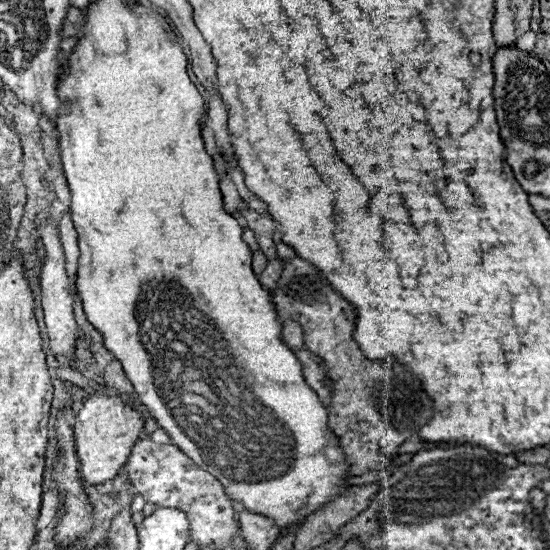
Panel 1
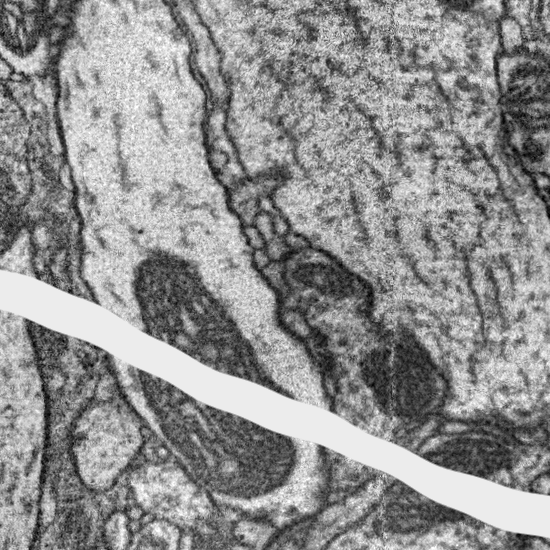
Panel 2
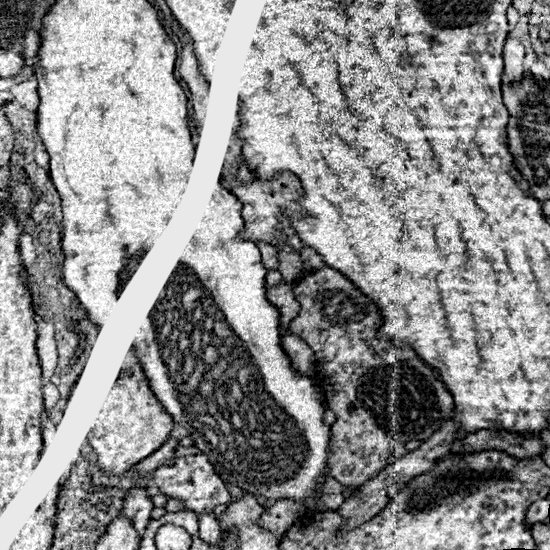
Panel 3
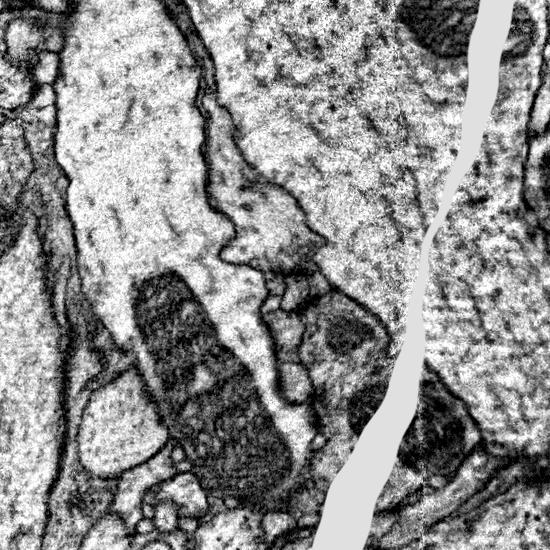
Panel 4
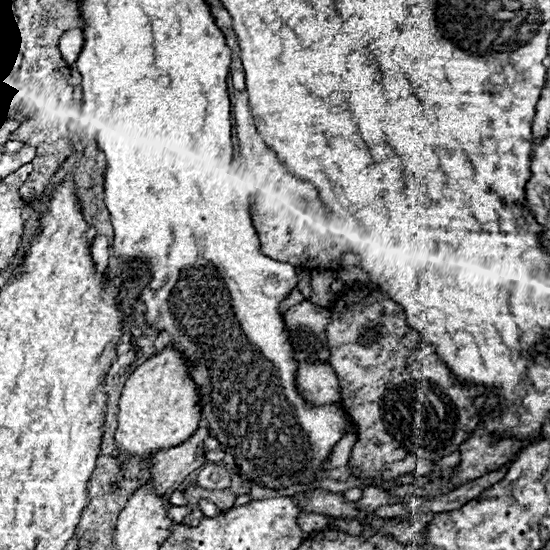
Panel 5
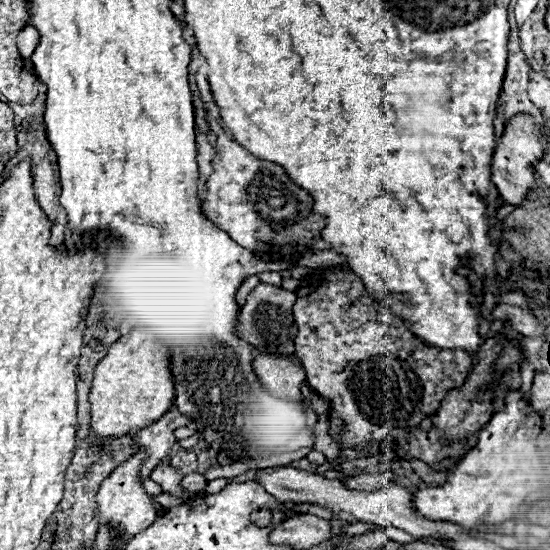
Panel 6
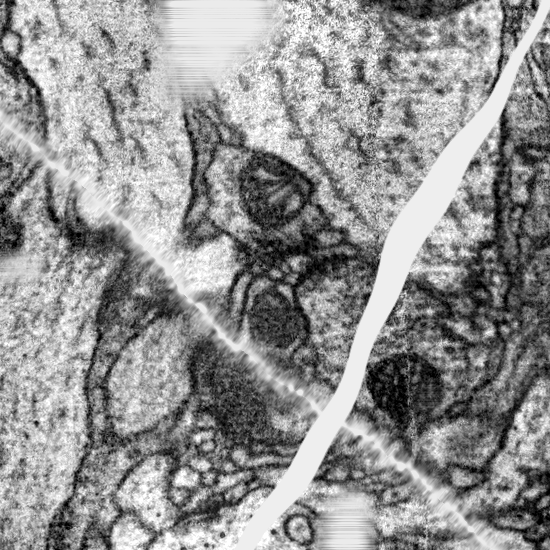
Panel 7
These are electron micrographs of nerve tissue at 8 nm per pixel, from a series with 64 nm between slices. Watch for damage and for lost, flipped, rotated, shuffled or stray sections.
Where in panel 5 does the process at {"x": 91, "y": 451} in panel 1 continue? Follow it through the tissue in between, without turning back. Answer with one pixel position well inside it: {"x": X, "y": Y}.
{"x": 160, "y": 408}

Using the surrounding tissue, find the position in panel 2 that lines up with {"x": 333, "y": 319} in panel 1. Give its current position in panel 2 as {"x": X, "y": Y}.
{"x": 340, "y": 300}

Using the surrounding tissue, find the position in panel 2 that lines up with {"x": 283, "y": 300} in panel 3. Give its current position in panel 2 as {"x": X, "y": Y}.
{"x": 276, "y": 282}

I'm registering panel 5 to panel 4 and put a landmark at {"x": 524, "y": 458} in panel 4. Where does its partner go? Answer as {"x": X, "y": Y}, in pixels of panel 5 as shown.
{"x": 520, "y": 449}

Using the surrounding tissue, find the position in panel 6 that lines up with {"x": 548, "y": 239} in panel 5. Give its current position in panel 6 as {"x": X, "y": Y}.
{"x": 517, "y": 211}

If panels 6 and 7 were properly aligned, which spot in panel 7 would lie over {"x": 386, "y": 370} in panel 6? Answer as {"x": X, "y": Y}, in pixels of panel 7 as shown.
{"x": 407, "y": 369}

